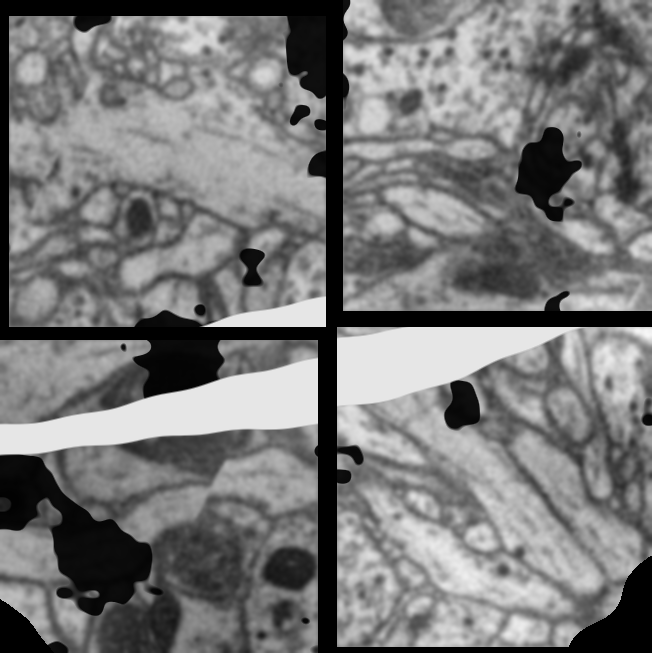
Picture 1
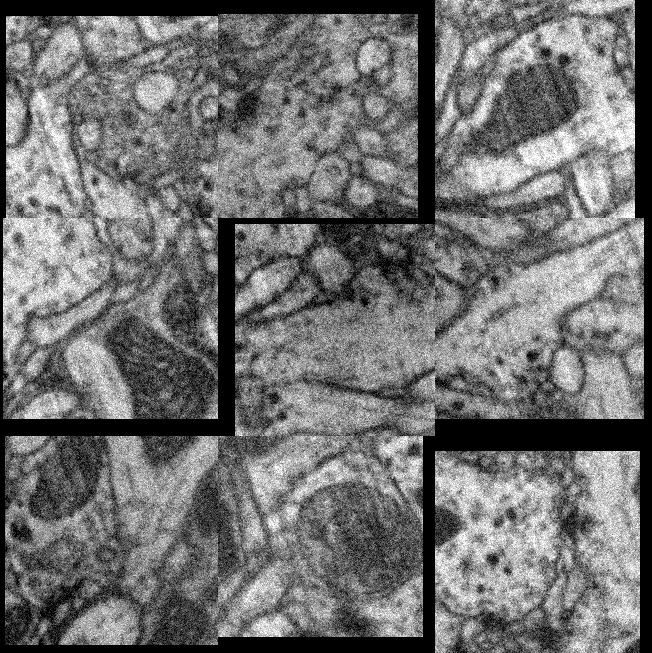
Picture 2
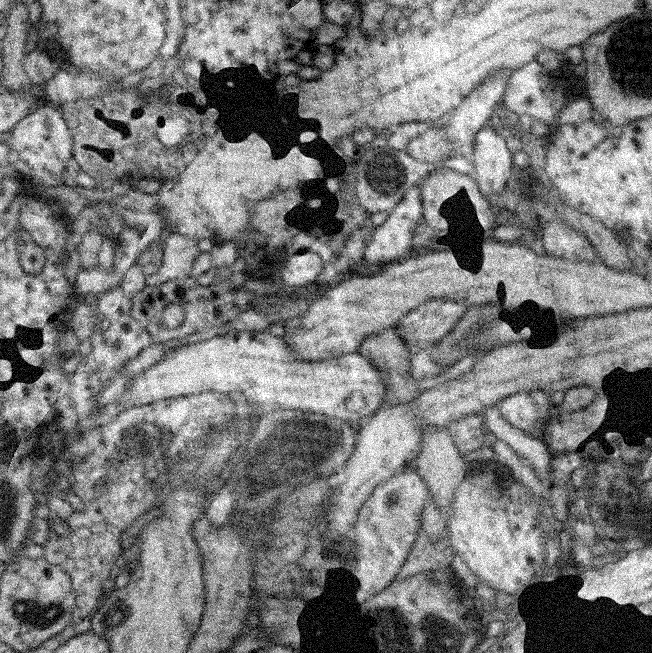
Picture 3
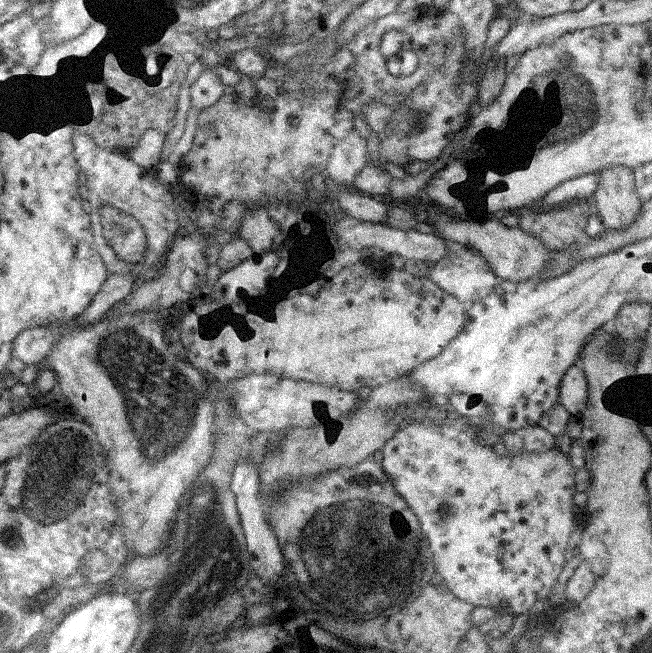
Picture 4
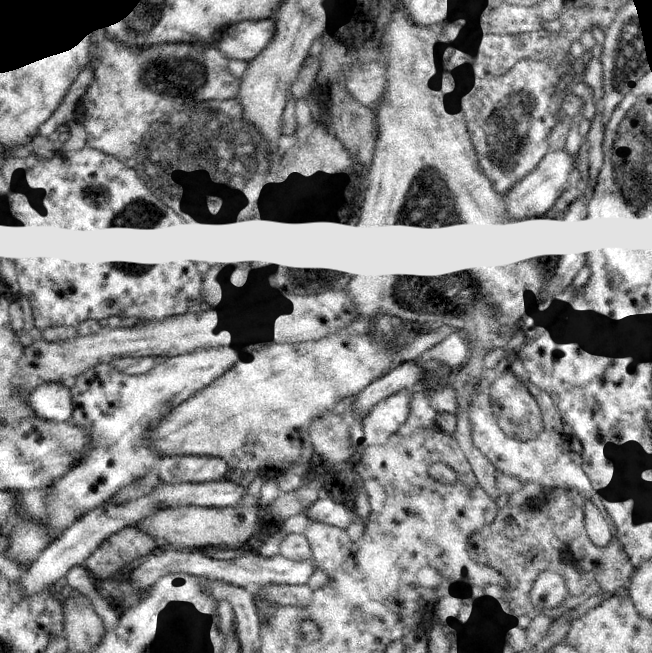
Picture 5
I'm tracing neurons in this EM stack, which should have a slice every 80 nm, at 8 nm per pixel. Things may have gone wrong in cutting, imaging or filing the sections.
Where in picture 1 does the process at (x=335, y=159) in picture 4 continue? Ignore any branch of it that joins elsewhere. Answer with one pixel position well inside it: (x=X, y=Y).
(x=138, y=217)

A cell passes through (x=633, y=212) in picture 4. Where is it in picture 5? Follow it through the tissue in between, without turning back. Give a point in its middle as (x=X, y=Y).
(x=84, y=630)

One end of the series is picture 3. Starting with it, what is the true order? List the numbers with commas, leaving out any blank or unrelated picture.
3, 1, 5, 2, 4

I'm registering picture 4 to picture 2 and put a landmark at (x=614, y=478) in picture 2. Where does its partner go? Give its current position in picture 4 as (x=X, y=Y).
(x=624, y=468)

